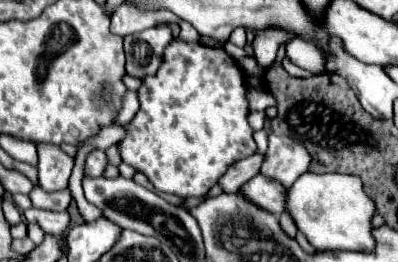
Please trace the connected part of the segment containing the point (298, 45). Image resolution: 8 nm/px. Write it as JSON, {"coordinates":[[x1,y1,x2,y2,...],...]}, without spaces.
{"coordinates":[[291,39,287,43,287,57,311,73,323,73,325,71,325,63,323,63,323,61,327,61,325,55,307,41]]}

